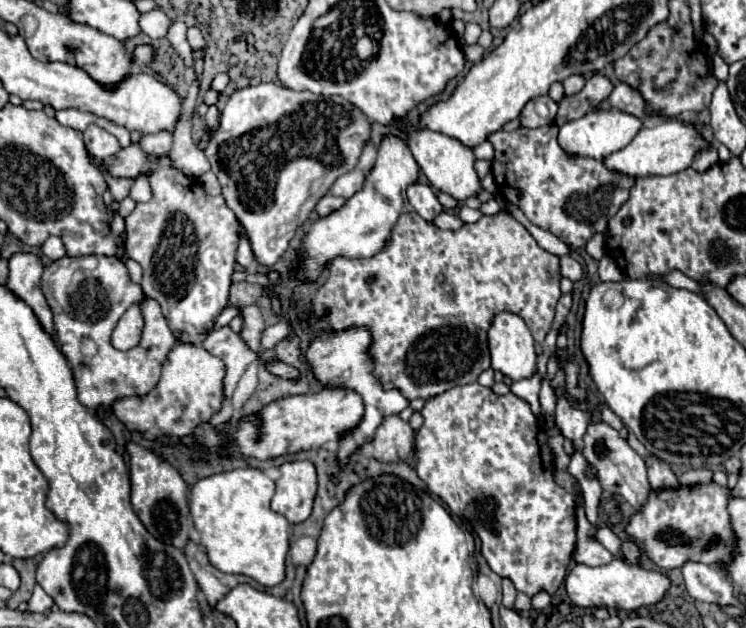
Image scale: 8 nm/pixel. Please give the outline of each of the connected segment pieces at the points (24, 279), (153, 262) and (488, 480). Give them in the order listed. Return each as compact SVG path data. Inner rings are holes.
M14 254L10 258L10 276L8 276L8 288L20 298L20 300L26 300L26 304L30 304L30 308L34 310L34 314L38 316L42 328L52 336L52 340L56 342L56 336L54 336L54 322L52 322L52 312L50 312L50 306L40 290L40 276L42 276L42 262L34 256L34 254Z
M152 156L148 160L148 180L152 186L152 200L136 204L134 212L126 218L126 254L136 260L142 270L142 290L162 306L168 326L182 342L200 344L204 332L212 328L228 302L230 276L236 264L236 248L240 244L240 224L226 206L222 196L210 196L198 180L182 174L170 156ZM212 278L222 288L208 304L210 314L200 312L202 300L184 300L188 292L202 280Z
M474 382L474 384L466 384L466 386L456 386L456 388L440 394L440 396L430 398L426 402L424 410L422 410L422 416L424 416L424 424L416 432L414 452L416 452L416 472L426 482L428 490L432 494L438 494L448 504L448 508L454 516L458 516L458 512L462 512L462 516L466 516L470 520L474 532L478 532L478 536L482 540L482 556L486 558L488 566L500 578L512 580L516 590L524 592L528 596L534 596L542 590L548 592L548 594L554 594L560 588L560 584L564 582L566 574L568 574L568 564L572 562L572 554L574 554L574 548L576 548L576 504L574 504L574 496L554 482L554 474L550 470L550 468L554 468L554 462L552 462L552 452L546 444L546 432L538 426L534 414L530 412L530 406L514 394L498 396L490 388L484 388L478 382Z

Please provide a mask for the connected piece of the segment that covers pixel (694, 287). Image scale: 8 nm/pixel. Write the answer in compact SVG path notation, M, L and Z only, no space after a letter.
M670 272L668 276L664 276L664 282L668 282L670 286L674 286L674 288L686 288L686 290L690 290L690 292L694 292L694 294L700 294L700 296L704 296L702 294L702 290L700 290L700 284L696 282L696 280L692 280L692 278L688 278L688 276L684 276L682 272Z

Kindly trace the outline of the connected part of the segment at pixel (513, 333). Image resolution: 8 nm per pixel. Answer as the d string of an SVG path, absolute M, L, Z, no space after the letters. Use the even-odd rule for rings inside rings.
M502 312L494 318L490 330L488 330L488 344L490 344L490 356L492 356L492 368L502 372L504 376L512 378L514 382L530 378L538 372L538 342L534 340L530 328L526 322L510 312Z

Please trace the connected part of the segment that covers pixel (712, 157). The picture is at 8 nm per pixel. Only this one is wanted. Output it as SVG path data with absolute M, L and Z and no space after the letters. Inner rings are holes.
M710 148L710 150L704 150L704 152L696 154L692 168L694 168L696 172L706 172L706 170L712 168L714 164L718 164L718 154L714 152L714 148Z

